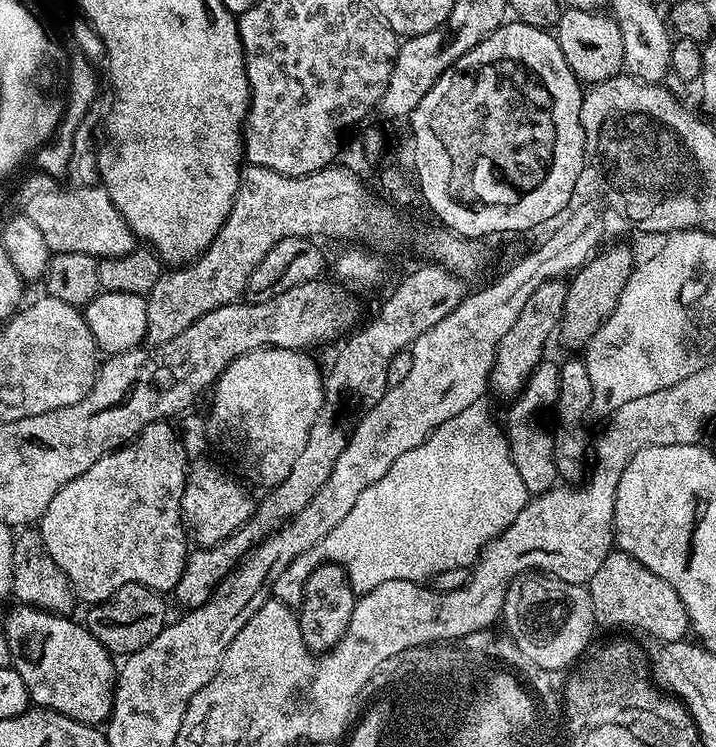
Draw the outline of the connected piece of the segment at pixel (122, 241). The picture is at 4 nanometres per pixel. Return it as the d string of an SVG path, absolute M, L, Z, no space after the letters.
M35 174L20 188L22 215L30 218L42 238L46 238L49 253L69 252L90 254L100 260L118 258L138 247L138 241L130 230L126 218L110 202L110 194L103 186L96 188L63 188L53 176Z

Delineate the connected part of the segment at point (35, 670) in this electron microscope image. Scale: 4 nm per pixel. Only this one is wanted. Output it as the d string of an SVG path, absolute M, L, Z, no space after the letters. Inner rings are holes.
M16 606L9 614L8 621L2 624L2 630L10 642L12 667L22 682L26 682L28 699L33 705L52 708L58 714L66 714L83 724L100 726L112 712L118 668L112 653L105 650L98 638L89 634L83 623L75 624L68 619L72 618L55 612L41 612L39 608L31 606Z

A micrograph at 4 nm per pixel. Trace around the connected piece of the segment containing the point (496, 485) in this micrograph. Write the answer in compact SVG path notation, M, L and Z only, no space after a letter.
M487 399L474 402L474 406L466 406L466 410L462 410L462 414L454 414L454 418L442 422L442 426L438 426L418 446L414 446L414 450L402 454L402 458L398 458L398 462L394 462L394 466L390 466L390 470L386 470L386 474L382 474L382 478L378 478L378 482L374 482L374 486L362 490L362 494L358 494L358 502L354 502L354 507L350 509L350 514L346 514L346 518L342 518L342 522L338 526L334 526L334 530L330 530L330 534L326 534L326 538L322 538L322 542L318 542L318 546L306 550L306 554L294 558L290 562L290 566L286 566L286 570L282 570L282 574L278 574L274 589L275 599L289 606L299 605L304 598L304 583L307 582L308 575L325 562L342 565L348 574L348 579L352 582L352 589L357 594L374 590L374 586L382 586L382 582L387 580L428 582L442 570L468 568L475 565L476 559L480 557L480 551L498 534L502 534L502 530L506 530L510 526L510 522L514 522L514 518L518 518L518 514L527 506L530 499L530 493L526 490L526 486L522 486L522 478L518 475L518 470L512 465L512 455L508 449L505 429L501 425L500 428L496 425L496 420L492 417L492 408L488 403Z

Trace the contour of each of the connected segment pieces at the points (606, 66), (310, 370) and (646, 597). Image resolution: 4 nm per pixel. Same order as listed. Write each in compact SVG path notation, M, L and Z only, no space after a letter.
M577 8L563 9L557 20L554 35L576 79L585 85L601 84L624 68L622 34L611 15Z
M295 348L247 352L225 366L211 393L212 417L209 415L206 420L209 441L232 459L231 467L245 481L253 480L264 490L277 488L286 474L294 470L294 462L306 446L310 426L314 426L314 418L318 418L324 405L322 368L320 372L308 355L307 351Z
M619 550L609 552L606 562L602 562L602 566L598 566L594 578L588 580L586 587L593 602L593 618L601 629L602 627L641 628L646 635L653 636L653 641L656 642L683 640L689 635L690 625L686 608L682 606L682 598L678 598L674 586L670 586L670 582L658 578L658 574L646 570L646 566L642 566L642 562L638 562L630 554Z

